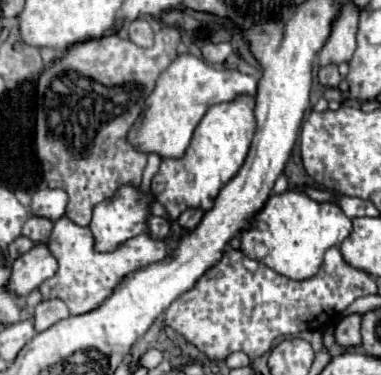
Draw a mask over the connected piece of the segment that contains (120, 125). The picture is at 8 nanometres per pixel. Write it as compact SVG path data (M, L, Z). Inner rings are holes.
M164 26L162 30L158 30L158 32L156 32L156 42L154 42L152 48L140 48L140 46L136 46L134 42L130 42L130 40L120 40L116 34L112 34L112 36L104 36L104 38L90 40L90 42L82 42L82 44L76 44L76 46L68 48L66 56L62 56L60 60L56 60L54 64L50 64L50 66L42 72L42 76L40 76L40 80L38 80L36 156L38 156L38 160L40 160L42 176L44 176L46 184L48 184L50 188L60 188L60 190L64 190L64 192L68 194L66 216L68 216L72 222L76 222L76 224L80 224L80 226L88 226L88 224L90 224L92 208L94 208L98 202L102 202L102 200L106 200L106 198L112 198L114 192L116 192L120 186L124 186L124 184L134 184L134 186L140 184L142 172L144 172L144 168L146 168L146 154L136 152L136 150L126 142L126 134L128 134L128 130L132 128L132 124L136 122L136 118L140 116L140 110L142 110L142 106L144 106L144 100L146 100L146 96L152 92L154 82L156 82L158 76L166 70L166 66L170 66L170 62L176 58L176 46L178 46L178 44L180 44L180 30L178 30L176 26Z

